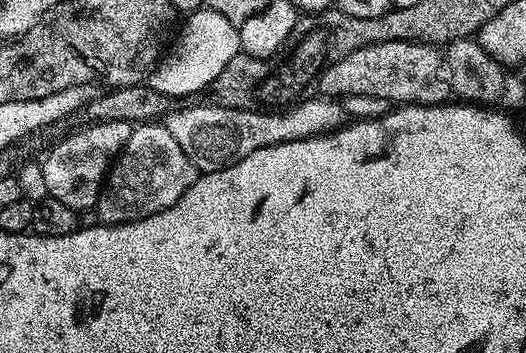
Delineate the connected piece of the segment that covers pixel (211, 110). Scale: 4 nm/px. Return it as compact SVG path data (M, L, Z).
M332 98L316 99L302 100L283 110L227 108L215 102L192 102L188 108L167 113L162 123L170 130L170 134L174 134L178 146L186 150L186 158L194 162L197 173L217 172L238 163L246 158L246 154L254 154L254 150L311 136L323 136L325 132L335 132L337 128L345 127L343 103Z

